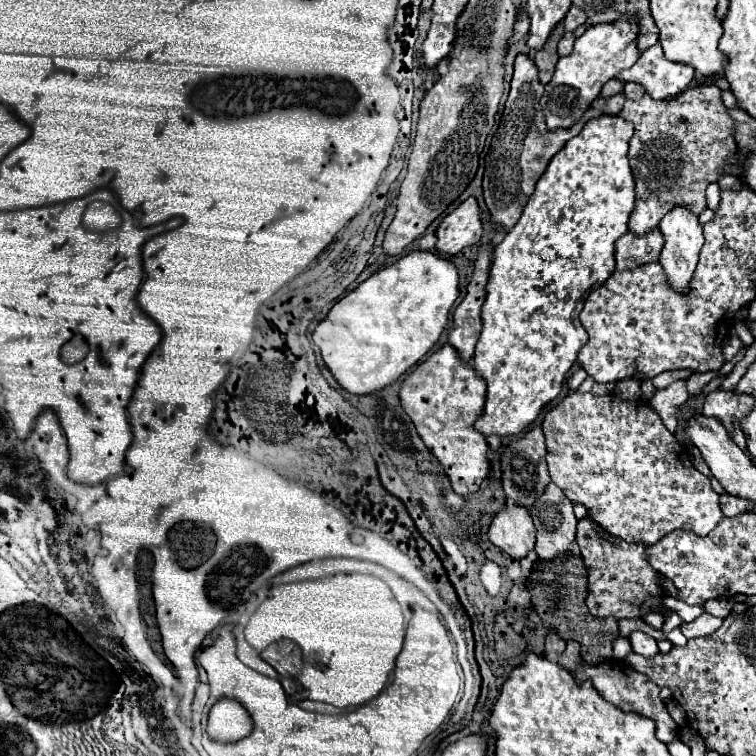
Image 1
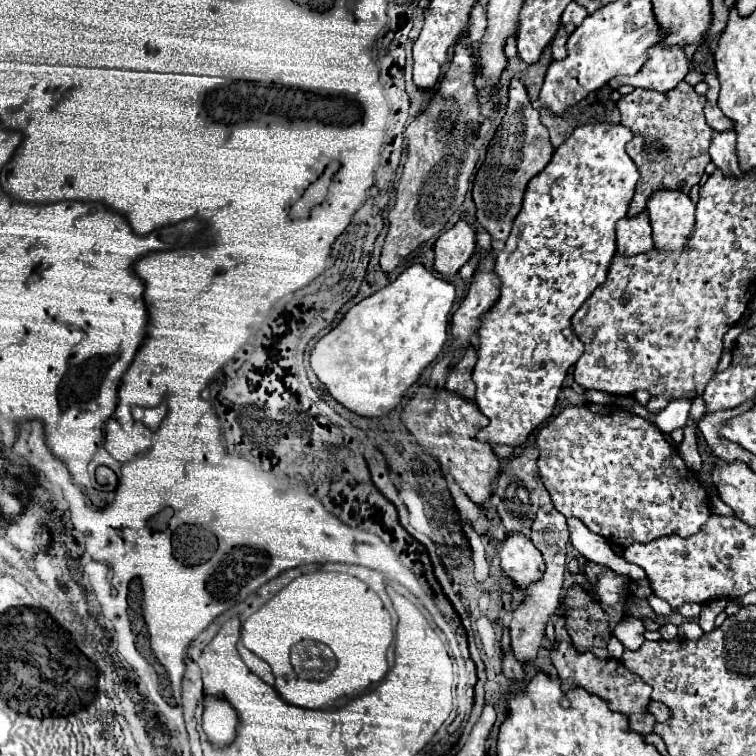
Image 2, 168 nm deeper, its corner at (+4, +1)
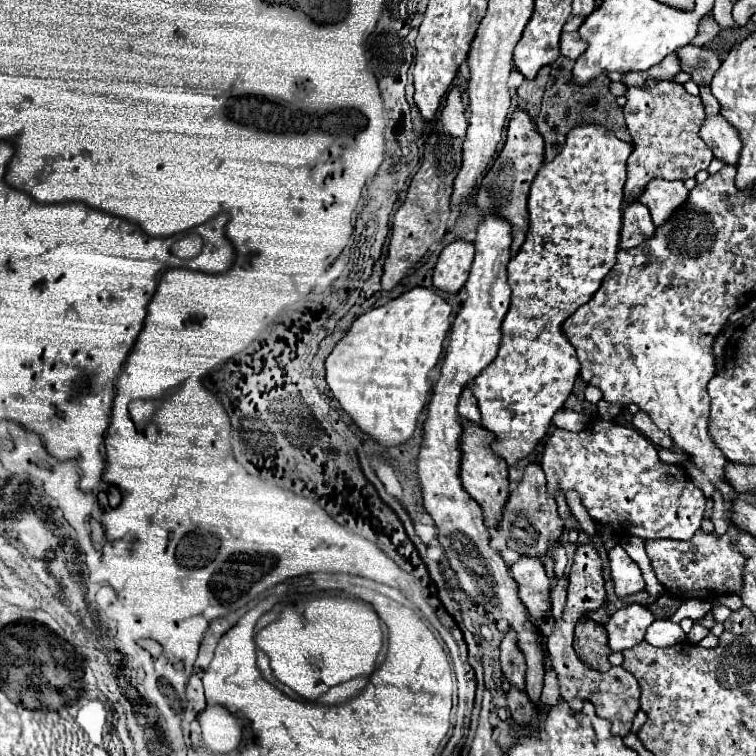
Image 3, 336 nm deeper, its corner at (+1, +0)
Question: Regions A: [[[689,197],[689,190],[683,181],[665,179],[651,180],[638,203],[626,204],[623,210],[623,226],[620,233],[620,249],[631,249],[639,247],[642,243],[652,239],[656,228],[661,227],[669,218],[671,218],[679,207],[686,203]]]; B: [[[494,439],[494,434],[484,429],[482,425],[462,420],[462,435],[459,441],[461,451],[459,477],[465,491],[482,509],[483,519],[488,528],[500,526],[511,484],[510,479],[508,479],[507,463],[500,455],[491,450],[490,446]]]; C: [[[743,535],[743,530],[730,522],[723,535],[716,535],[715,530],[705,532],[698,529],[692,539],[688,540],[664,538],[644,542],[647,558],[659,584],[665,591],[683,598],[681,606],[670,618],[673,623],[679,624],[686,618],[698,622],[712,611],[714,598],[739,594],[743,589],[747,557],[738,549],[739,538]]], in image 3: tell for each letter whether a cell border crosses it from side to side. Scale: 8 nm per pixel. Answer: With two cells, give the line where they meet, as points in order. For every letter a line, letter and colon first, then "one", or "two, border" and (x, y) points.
A: two, border (638, 203), (642, 202), (647, 207), (652, 222), (656, 227)
B: one
C: two, border (683, 599), (699, 596), (711, 600)

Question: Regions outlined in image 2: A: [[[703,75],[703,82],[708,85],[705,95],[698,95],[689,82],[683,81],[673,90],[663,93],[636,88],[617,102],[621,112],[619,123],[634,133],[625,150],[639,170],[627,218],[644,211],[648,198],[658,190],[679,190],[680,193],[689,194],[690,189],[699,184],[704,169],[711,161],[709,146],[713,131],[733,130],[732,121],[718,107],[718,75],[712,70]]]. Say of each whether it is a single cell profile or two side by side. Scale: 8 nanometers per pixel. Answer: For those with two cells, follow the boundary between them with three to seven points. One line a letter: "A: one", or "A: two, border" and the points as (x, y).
A: two, border (705, 95), (703, 106), (704, 119), (712, 131)

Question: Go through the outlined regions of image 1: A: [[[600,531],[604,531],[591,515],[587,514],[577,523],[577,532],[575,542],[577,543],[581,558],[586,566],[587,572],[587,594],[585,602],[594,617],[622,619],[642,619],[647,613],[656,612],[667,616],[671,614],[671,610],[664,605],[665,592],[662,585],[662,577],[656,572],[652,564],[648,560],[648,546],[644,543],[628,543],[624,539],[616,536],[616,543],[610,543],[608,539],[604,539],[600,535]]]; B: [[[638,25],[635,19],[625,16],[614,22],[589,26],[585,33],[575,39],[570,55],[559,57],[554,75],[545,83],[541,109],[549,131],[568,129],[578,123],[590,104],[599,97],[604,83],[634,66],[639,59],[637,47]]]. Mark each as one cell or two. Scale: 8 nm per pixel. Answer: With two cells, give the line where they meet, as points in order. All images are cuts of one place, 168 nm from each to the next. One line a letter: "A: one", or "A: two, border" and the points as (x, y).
A: one
B: one

